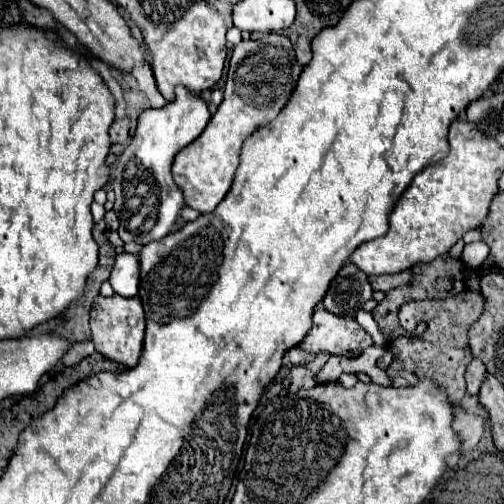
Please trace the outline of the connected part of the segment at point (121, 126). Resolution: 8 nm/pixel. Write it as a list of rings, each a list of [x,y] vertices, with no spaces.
[[[129,118],[113,122],[109,136],[111,136],[113,144],[127,144],[129,142]]]

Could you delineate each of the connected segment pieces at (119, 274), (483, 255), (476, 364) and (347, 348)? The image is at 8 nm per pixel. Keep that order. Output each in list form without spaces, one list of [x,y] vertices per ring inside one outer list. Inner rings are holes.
[[[119,254],[109,278],[113,290],[125,298],[137,296],[139,286],[139,260],[135,254]]]
[[[471,242],[471,244],[465,244],[463,248],[463,262],[469,266],[469,268],[479,268],[489,256],[489,246],[485,242]]]
[[[473,358],[471,364],[467,366],[467,374],[465,374],[465,378],[467,378],[467,392],[469,394],[477,394],[479,392],[481,384],[483,384],[483,374],[485,374],[483,362],[479,358]]]
[[[321,304],[313,314],[313,328],[299,344],[309,352],[329,352],[345,358],[357,358],[371,346],[369,334],[357,324],[355,318],[339,318],[327,312]]]

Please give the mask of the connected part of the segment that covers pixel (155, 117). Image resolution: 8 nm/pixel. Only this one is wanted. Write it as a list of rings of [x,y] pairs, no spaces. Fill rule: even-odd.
[[[175,90],[175,96],[175,102],[159,110],[149,108],[141,112],[137,130],[111,172],[111,186],[115,192],[113,210],[119,218],[117,232],[123,242],[149,244],[151,240],[171,234],[185,206],[183,190],[173,182],[171,166],[175,154],[201,136],[211,114],[199,96],[187,94],[187,90]]]

